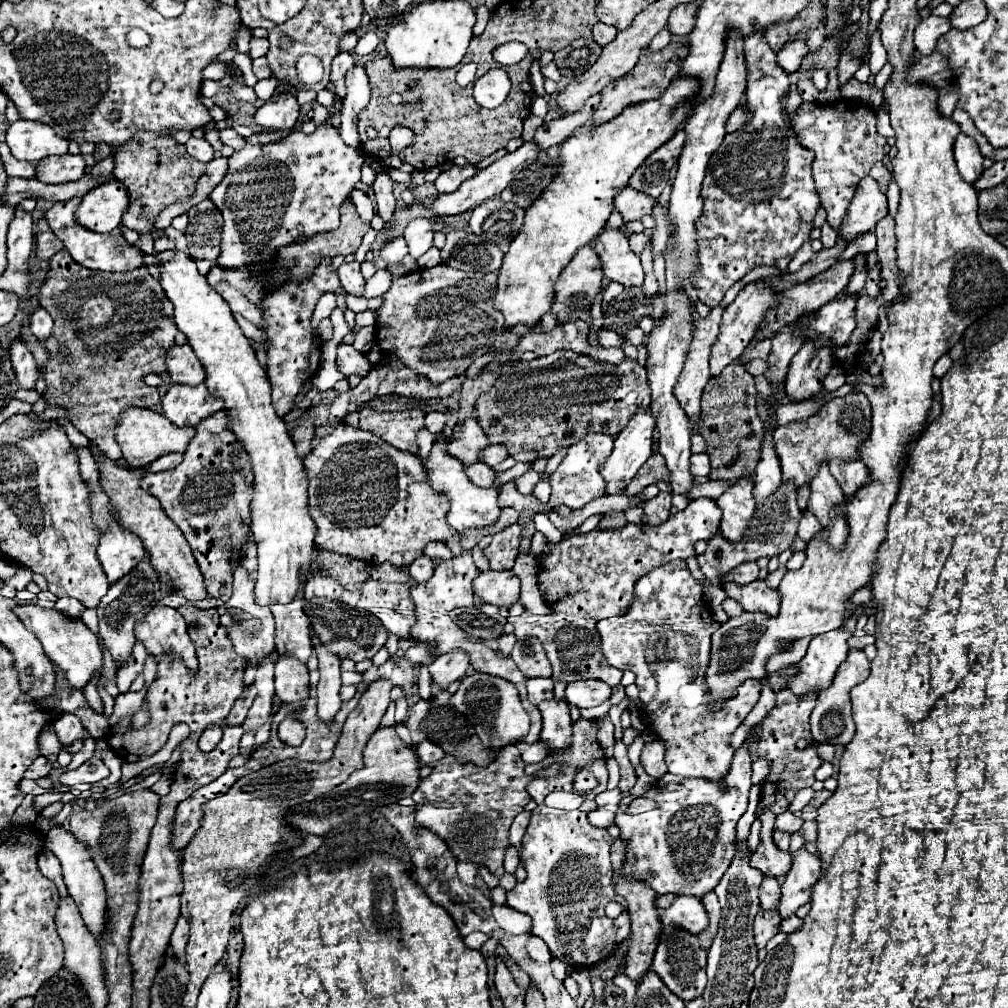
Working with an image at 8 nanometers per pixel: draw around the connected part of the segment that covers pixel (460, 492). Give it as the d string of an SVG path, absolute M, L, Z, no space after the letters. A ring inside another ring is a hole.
M440 434L436 440L434 440L434 446L430 450L430 456L426 460L422 460L426 472L428 472L428 480L430 480L430 486L438 492L444 492L452 506L450 506L450 512L448 512L448 524L456 530L456 532L464 532L468 528L484 528L484 526L492 526L498 518L500 518L500 506L498 506L498 488L492 486L492 488L478 488L474 486L468 476L464 474L464 464L460 460L454 460L450 454L446 454L446 436Z

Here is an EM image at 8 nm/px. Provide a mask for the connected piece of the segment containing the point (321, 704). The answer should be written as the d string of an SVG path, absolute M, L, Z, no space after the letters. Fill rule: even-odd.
M310 632L312 646L318 654L318 670L320 670L320 682L316 686L316 700L318 700L318 716L322 722L332 722L334 714L340 710L340 658L334 656L330 650L324 648L324 644L318 640L314 632Z

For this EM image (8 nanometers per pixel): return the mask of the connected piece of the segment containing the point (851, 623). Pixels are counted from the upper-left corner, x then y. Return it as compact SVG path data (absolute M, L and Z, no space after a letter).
M858 608L858 610L846 620L844 628L832 630L832 632L826 632L826 634L822 634L822 636L814 636L814 638L812 638L806 656L804 656L804 658L800 660L800 664L798 664L796 676L792 676L792 678L786 682L786 686L788 686L798 698L802 698L802 696L806 696L806 694L820 694L822 690L826 690L826 688L832 684L838 666L846 660L846 652L848 652L846 640L852 636L854 626L856 626L856 618L858 618L862 612L864 612L864 608Z

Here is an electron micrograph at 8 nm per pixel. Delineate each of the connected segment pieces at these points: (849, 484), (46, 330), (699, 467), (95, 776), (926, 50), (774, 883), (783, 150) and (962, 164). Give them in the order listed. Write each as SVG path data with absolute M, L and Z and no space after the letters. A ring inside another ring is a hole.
M830 460L830 472L844 490L846 496L852 496L862 484L868 484L868 470L862 460L844 462L844 460Z
M36 306L32 310L32 316L30 316L30 330L32 330L32 334L38 340L46 340L46 336L50 336L50 332L52 332L52 326L54 326L52 316L42 306Z
M692 454L690 456L690 472L692 476L708 476L710 472L710 458L702 454Z
M100 740L100 742L96 742L96 744L98 744L96 754L94 754L88 762L84 762L84 764L82 764L80 768L76 768L76 770L66 770L64 774L58 776L58 782L60 782L60 784L66 784L66 786L76 786L76 784L84 784L84 782L94 784L94 782L104 780L104 778L110 774L108 766L100 760L100 752L108 748L108 746L106 746L106 740Z
M928 16L926 20L922 20L922 22L916 26L916 32L914 32L916 50L918 50L922 56L932 54L934 48L936 48L938 38L940 38L948 28L950 28L948 18Z
M764 878L762 888L760 888L760 896L762 896L762 908L764 910L774 910L778 908L780 902L780 884L776 878Z
M754 30L744 38L744 58L748 64L747 110L753 114L752 122L744 130L726 134L722 146L712 154L702 184L704 212L696 222L696 250L700 266L698 272L694 272L692 282L698 292L698 300L710 308L718 306L726 290L756 266L776 266L780 274L784 274L794 252L810 238L814 214L820 206L820 196L812 178L814 152L802 148L794 136L794 130L790 128L790 120L784 110L790 81L788 74L776 66L776 54L764 40L764 32Z
M960 132L954 140L954 158L956 158L960 176L966 182L974 184L978 180L978 176L982 174L982 160L984 160L984 156L978 150L976 140Z

